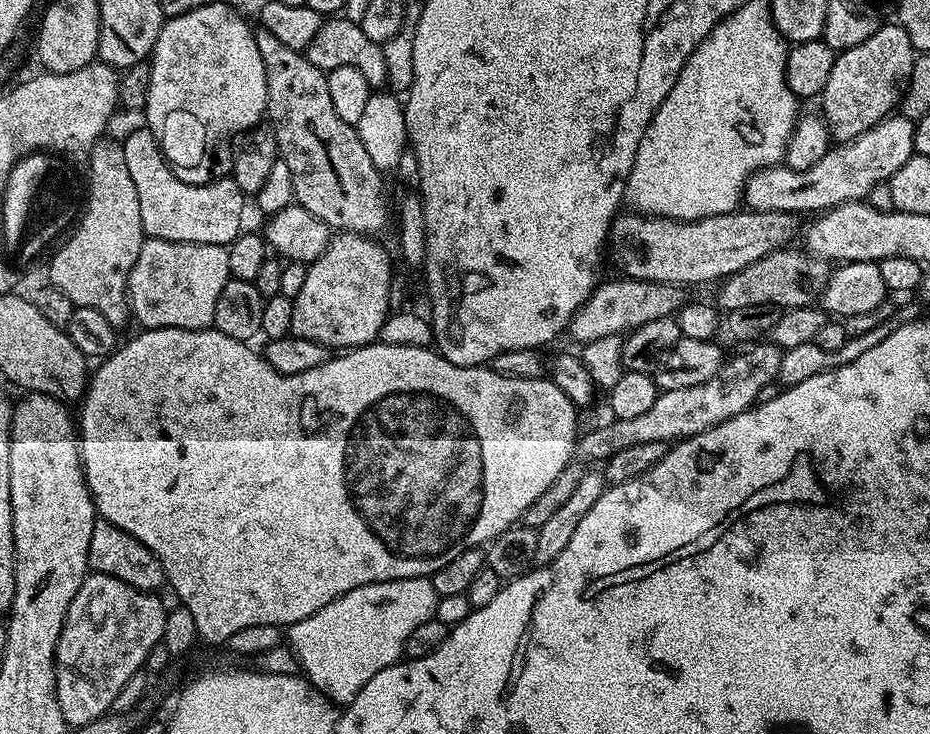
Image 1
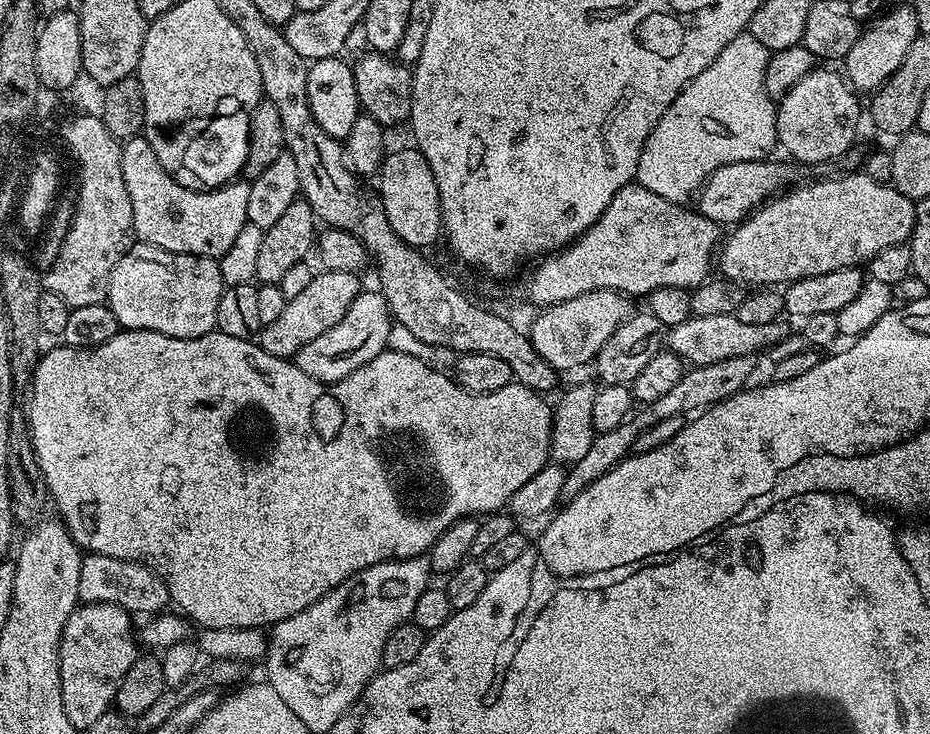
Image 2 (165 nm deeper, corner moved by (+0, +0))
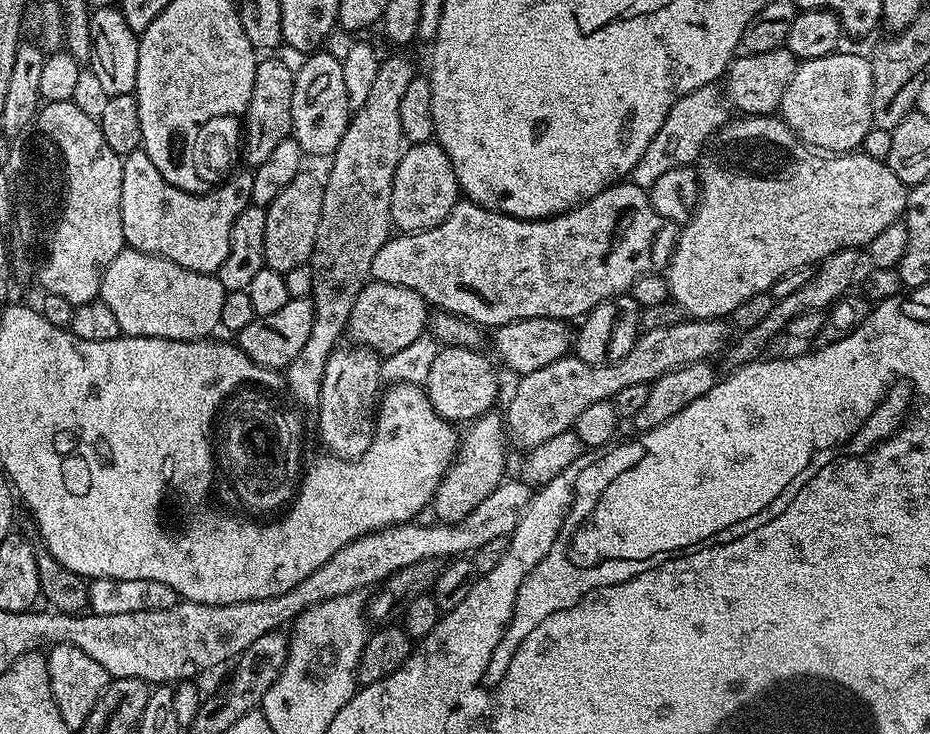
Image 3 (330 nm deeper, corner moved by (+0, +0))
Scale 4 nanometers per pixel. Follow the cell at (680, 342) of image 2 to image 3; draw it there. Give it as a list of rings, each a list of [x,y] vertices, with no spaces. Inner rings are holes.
[[[681,318],[670,326],[658,326],[641,331],[640,336],[634,342],[630,354],[613,364],[600,364],[597,368],[590,366],[590,362],[582,362],[574,354],[564,356],[558,362],[550,362],[550,366],[542,366],[542,370],[534,370],[530,374],[519,377],[515,382],[516,389],[508,400],[508,412],[506,411],[506,432],[516,444],[521,444],[524,450],[531,450],[542,446],[542,442],[550,442],[550,438],[556,437],[569,430],[575,429],[577,418],[585,412],[594,402],[611,400],[626,386],[649,385],[662,374],[666,374],[675,368],[681,368],[687,364],[693,364],[699,360],[711,361],[712,355],[725,347],[724,339],[728,336],[729,325],[723,319],[719,320],[694,320]]]

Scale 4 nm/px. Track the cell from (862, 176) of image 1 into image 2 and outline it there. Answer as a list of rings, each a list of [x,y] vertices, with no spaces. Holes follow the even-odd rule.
[[[765,158],[714,168],[704,183],[699,185],[699,212],[721,226],[735,226],[741,220],[747,220],[761,204],[781,195],[793,183],[791,180],[796,172],[791,168],[793,165],[788,164],[775,164],[772,158]]]

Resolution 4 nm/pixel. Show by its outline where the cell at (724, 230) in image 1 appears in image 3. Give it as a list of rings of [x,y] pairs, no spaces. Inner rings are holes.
[[[631,182],[611,184],[606,190],[602,190],[602,194],[590,198],[582,206],[557,216],[551,216],[545,220],[514,218],[501,212],[486,210],[474,203],[473,200],[461,198],[456,201],[454,210],[438,226],[434,226],[425,232],[396,234],[389,238],[382,246],[382,250],[378,250],[378,254],[374,254],[371,279],[382,284],[402,286],[403,288],[414,290],[423,300],[427,300],[433,309],[441,312],[452,312],[456,316],[472,320],[481,326],[487,326],[487,324],[499,326],[501,324],[509,324],[515,320],[546,318],[547,316],[555,320],[572,322],[572,319],[575,321],[577,318],[587,316],[590,309],[598,306],[602,301],[611,300],[613,296],[627,293],[631,289],[632,283],[638,277],[645,276],[651,272],[663,273],[668,267],[668,261],[672,258],[673,250],[676,249],[677,235],[678,225],[666,218],[662,218],[662,214],[658,214],[658,210],[654,210],[654,206],[649,202],[647,191]]]

